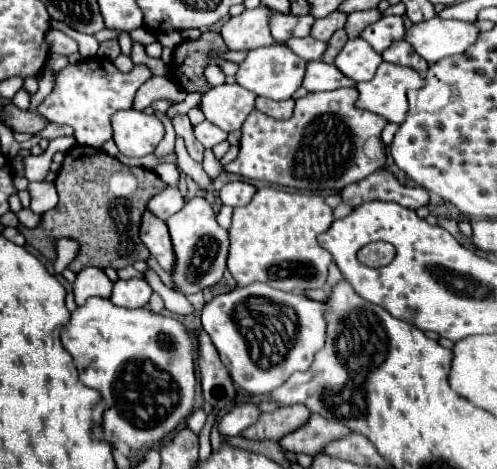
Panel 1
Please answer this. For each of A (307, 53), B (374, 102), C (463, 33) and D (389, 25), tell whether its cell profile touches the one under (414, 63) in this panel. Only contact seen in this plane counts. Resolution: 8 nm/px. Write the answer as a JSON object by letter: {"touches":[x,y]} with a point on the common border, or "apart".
{"A":"apart","B":{"touches":[403,66]},"C":{"touches":[417,52]},"D":{"touches":[391,44]}}

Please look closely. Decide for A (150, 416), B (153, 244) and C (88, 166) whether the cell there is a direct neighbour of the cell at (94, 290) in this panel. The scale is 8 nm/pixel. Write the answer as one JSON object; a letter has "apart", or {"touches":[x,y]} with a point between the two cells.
{"A":{"touches":[94,296]},"B":"apart","C":{"touches":[91,265]}}

